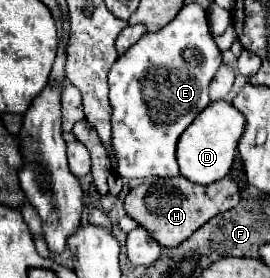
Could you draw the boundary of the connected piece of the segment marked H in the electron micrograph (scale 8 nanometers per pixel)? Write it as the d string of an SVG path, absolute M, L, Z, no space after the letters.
M176 176L158 178L154 184L142 184L138 188L132 188L124 200L124 208L126 214L134 218L142 228L146 228L160 246L178 246L210 218L238 206L238 202L240 188L230 178L222 178L210 186L200 186L184 176Z

